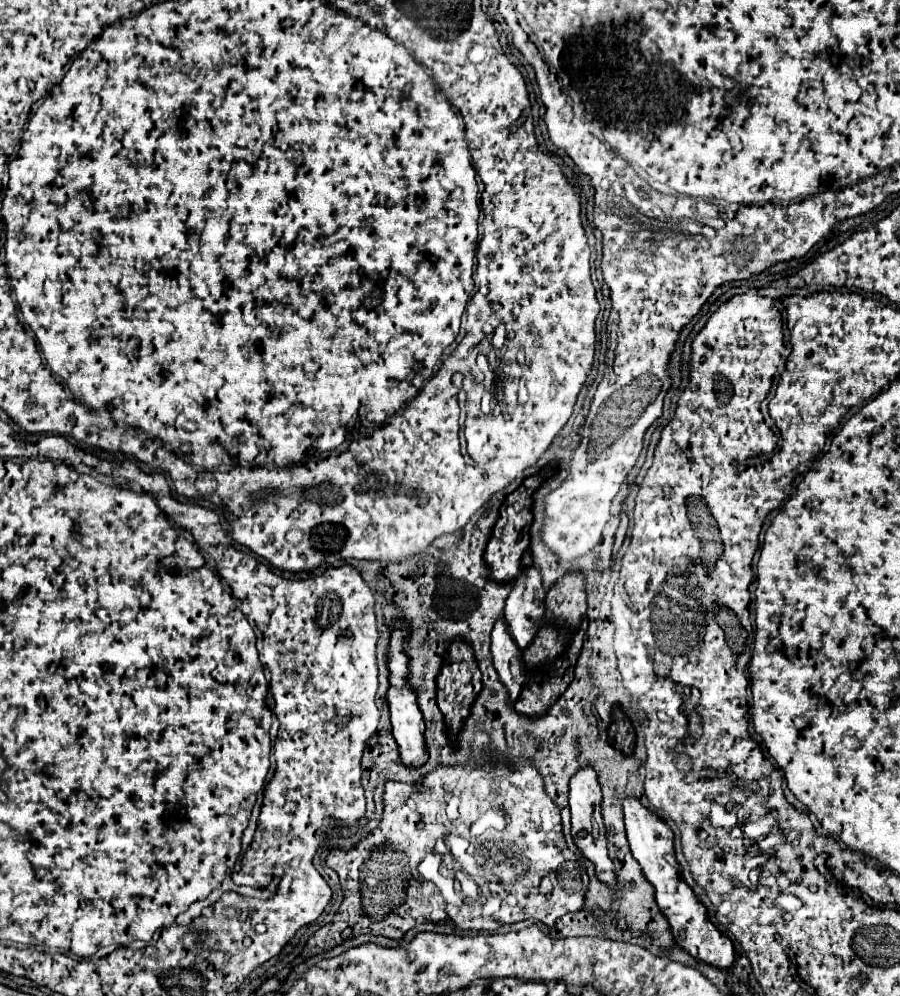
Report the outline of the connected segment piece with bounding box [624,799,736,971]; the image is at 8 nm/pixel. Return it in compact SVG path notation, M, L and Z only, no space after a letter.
M636 799L624 801L624 823L632 855L640 863L646 881L650 881L650 885L654 887L654 899L670 925L674 943L698 961L704 961L722 971L732 969L736 963L736 951L732 947L732 941L710 923L706 907L696 899L692 889L680 877L680 865L674 857L674 839L668 825L654 813L650 813L646 807L642 807Z

